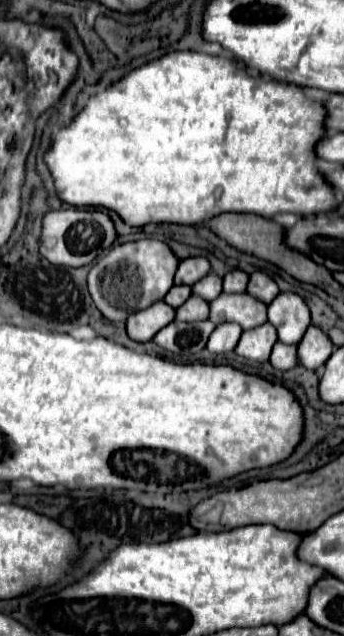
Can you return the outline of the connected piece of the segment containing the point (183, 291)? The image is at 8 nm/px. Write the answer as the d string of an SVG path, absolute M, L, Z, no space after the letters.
M172 286L170 292L166 294L164 302L172 308L180 308L180 304L184 304L190 298L190 294L192 294L190 286Z

